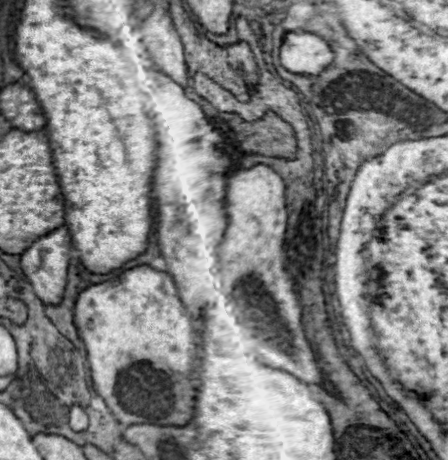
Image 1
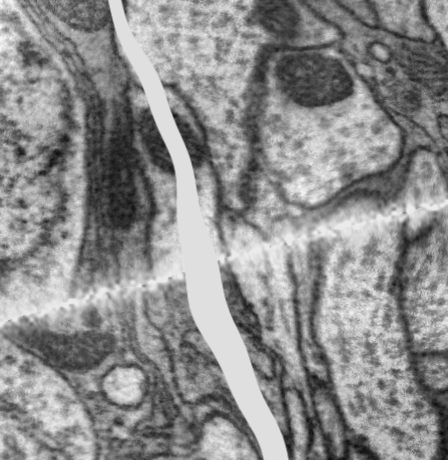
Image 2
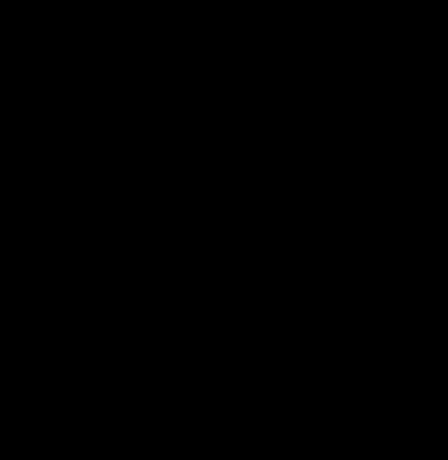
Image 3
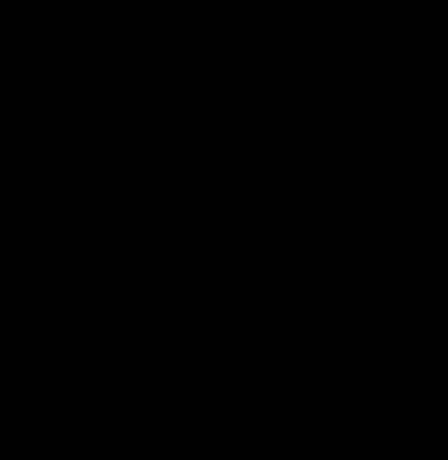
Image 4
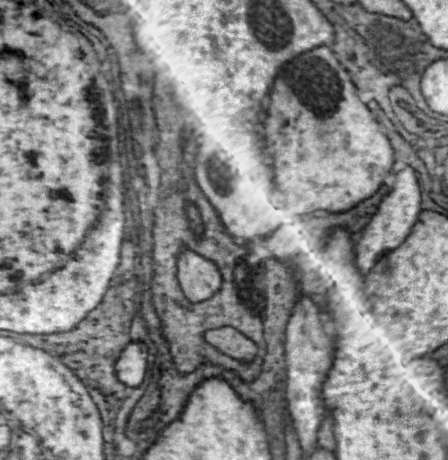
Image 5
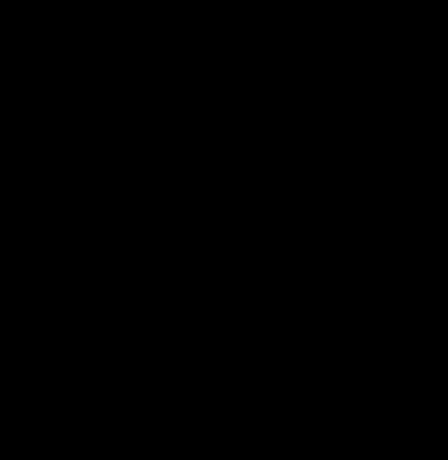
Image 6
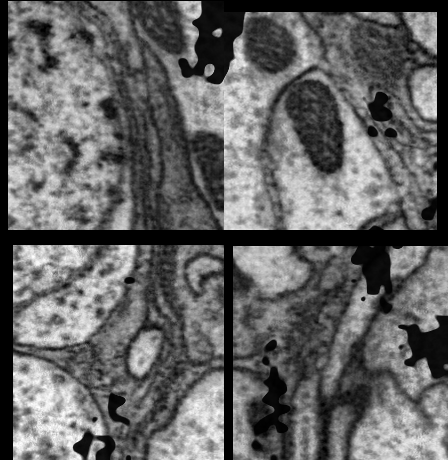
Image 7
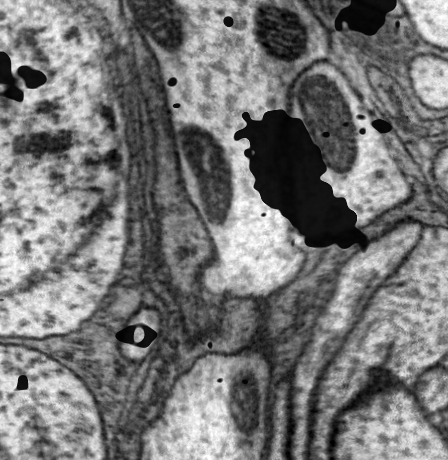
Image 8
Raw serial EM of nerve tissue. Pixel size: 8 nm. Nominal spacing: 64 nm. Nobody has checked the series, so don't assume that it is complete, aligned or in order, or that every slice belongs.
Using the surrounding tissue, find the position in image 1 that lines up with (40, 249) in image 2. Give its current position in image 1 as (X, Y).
(378, 205)

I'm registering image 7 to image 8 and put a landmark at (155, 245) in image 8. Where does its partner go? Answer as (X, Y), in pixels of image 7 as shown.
(166, 256)

